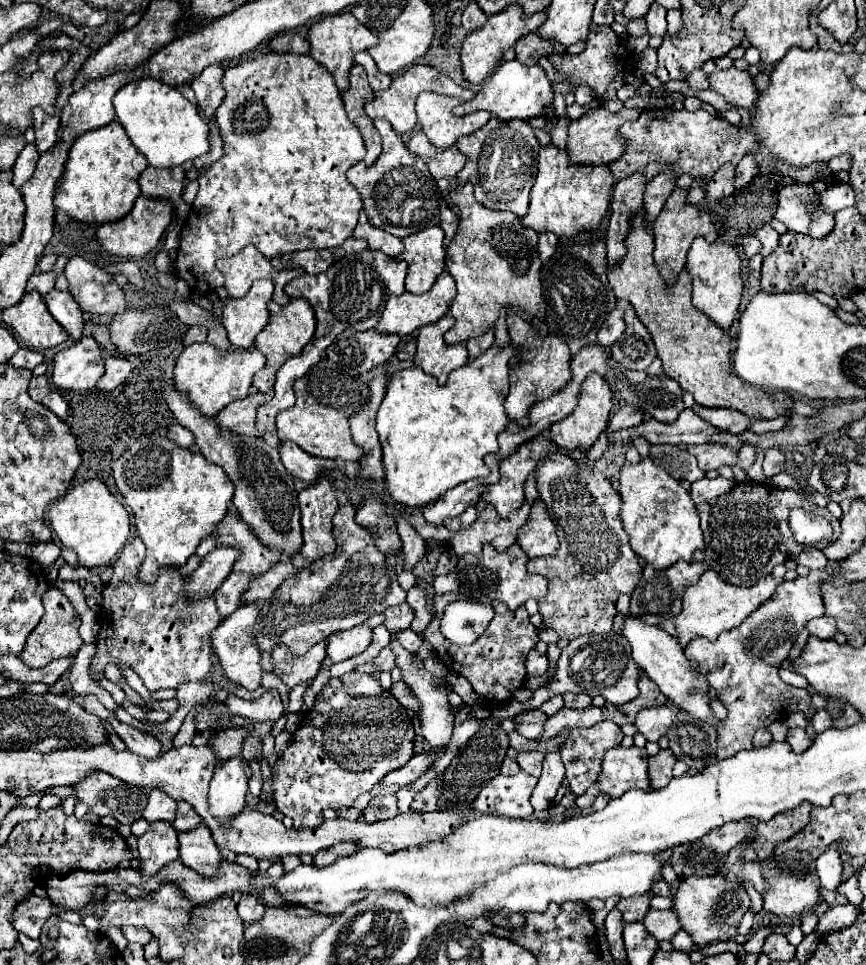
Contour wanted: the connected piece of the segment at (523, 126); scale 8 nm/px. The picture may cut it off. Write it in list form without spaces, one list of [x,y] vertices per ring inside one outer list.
[[[492,116],[478,132],[458,138],[456,146],[468,160],[458,172],[458,180],[460,184],[474,184],[474,196],[478,202],[482,202],[486,208],[510,210],[518,216],[528,212],[528,196],[536,180],[536,160],[540,148],[528,122],[498,120],[498,116]]]

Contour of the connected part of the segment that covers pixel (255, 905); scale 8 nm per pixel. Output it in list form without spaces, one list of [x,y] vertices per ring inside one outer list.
[[[242,894],[242,900],[238,902],[238,914],[244,924],[252,924],[260,920],[264,914],[264,908],[266,906],[262,902],[258,902],[254,896],[248,896],[248,894]]]

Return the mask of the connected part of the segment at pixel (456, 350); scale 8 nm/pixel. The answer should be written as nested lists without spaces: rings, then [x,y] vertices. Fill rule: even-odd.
[[[442,320],[422,326],[418,330],[418,350],[414,356],[414,364],[424,368],[426,374],[438,378],[440,384],[446,384],[450,372],[468,362],[468,350],[464,342],[446,344],[442,340],[446,330],[448,324],[442,326]]]

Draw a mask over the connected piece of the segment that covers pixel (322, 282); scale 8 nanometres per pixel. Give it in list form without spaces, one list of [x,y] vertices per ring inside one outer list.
[[[366,250],[366,252],[358,252],[358,254],[350,254],[338,262],[334,262],[326,272],[322,274],[304,274],[294,278],[290,284],[286,284],[286,294],[288,296],[302,296],[310,302],[310,306],[316,312],[316,334],[314,340],[302,350],[300,356],[292,356],[276,374],[276,384],[274,384],[274,398],[266,404],[262,404],[258,408],[258,428],[260,428],[260,436],[264,436],[268,430],[274,430],[274,418],[278,412],[294,406],[296,398],[294,398],[294,380],[302,378],[308,368],[312,368],[314,364],[318,364],[322,360],[324,350],[332,344],[332,340],[342,334],[346,328],[354,328],[354,330],[370,330],[376,328],[386,300],[390,294],[404,294],[404,278],[406,278],[406,270],[408,264],[402,260],[394,260],[388,254],[380,252],[380,250]]]

